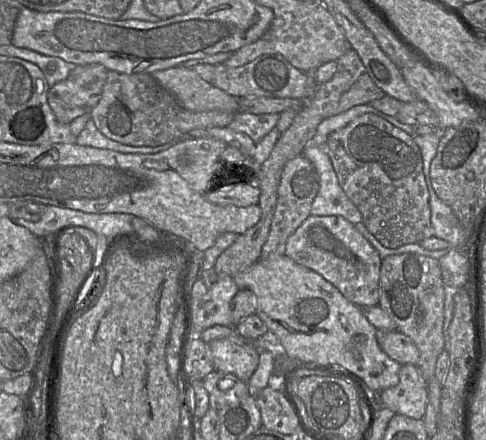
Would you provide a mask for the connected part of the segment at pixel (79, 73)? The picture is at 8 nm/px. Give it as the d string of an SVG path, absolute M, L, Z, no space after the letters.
M100 64L80 65L64 80L53 85L48 91L47 100L57 121L70 124L75 118L88 114L101 98L107 75L108 70Z

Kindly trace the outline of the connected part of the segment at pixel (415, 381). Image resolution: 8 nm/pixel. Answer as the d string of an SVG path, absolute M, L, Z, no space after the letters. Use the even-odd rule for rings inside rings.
M402 365L398 384L381 392L382 405L395 414L423 419L427 406L427 385L416 365Z

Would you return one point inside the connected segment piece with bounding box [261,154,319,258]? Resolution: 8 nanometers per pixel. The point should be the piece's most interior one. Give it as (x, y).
(299, 183)

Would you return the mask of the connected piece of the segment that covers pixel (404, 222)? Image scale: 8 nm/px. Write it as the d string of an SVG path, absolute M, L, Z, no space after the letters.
M364 113L329 135L327 154L339 185L360 211L365 227L384 247L397 248L434 236L422 156L411 135L376 114Z

